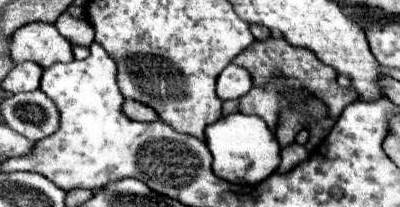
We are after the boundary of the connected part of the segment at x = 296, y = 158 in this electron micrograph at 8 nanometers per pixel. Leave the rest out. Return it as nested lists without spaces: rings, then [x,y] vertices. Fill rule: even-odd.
[[[291,143],[287,147],[283,147],[281,151],[281,165],[277,169],[277,173],[287,173],[291,171],[297,163],[309,159],[309,151],[303,147],[303,145],[297,145],[297,143]]]

